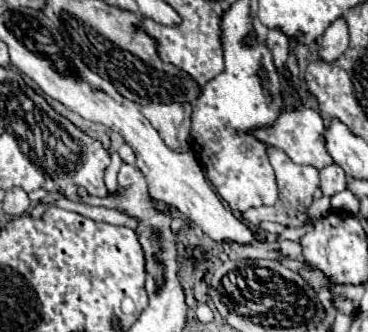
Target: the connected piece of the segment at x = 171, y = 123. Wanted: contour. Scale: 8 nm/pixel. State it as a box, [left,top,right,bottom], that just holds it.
[141,104,191,150]

